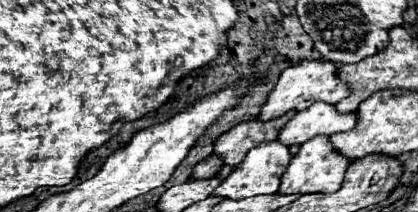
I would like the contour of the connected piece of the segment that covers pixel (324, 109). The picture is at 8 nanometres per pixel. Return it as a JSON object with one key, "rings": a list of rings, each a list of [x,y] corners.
{"rings":[[[315,102],[309,108],[297,112],[281,130],[279,140],[285,146],[291,144],[303,144],[313,136],[325,134],[331,136],[335,132],[345,132],[355,128],[357,124],[357,112],[341,114],[333,104],[327,102]]]}

